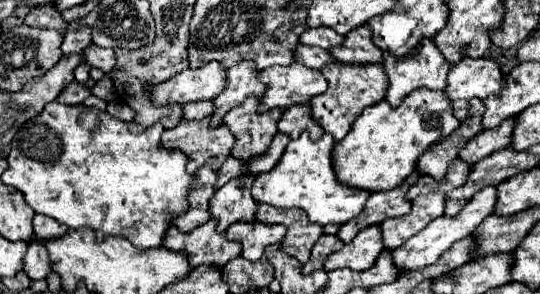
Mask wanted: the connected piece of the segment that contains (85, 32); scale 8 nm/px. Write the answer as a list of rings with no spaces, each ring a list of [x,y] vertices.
[[[80,26],[78,30],[68,30],[64,34],[64,42],[62,42],[62,52],[64,54],[72,54],[72,52],[80,52],[86,46],[92,44],[92,28],[90,26]]]

